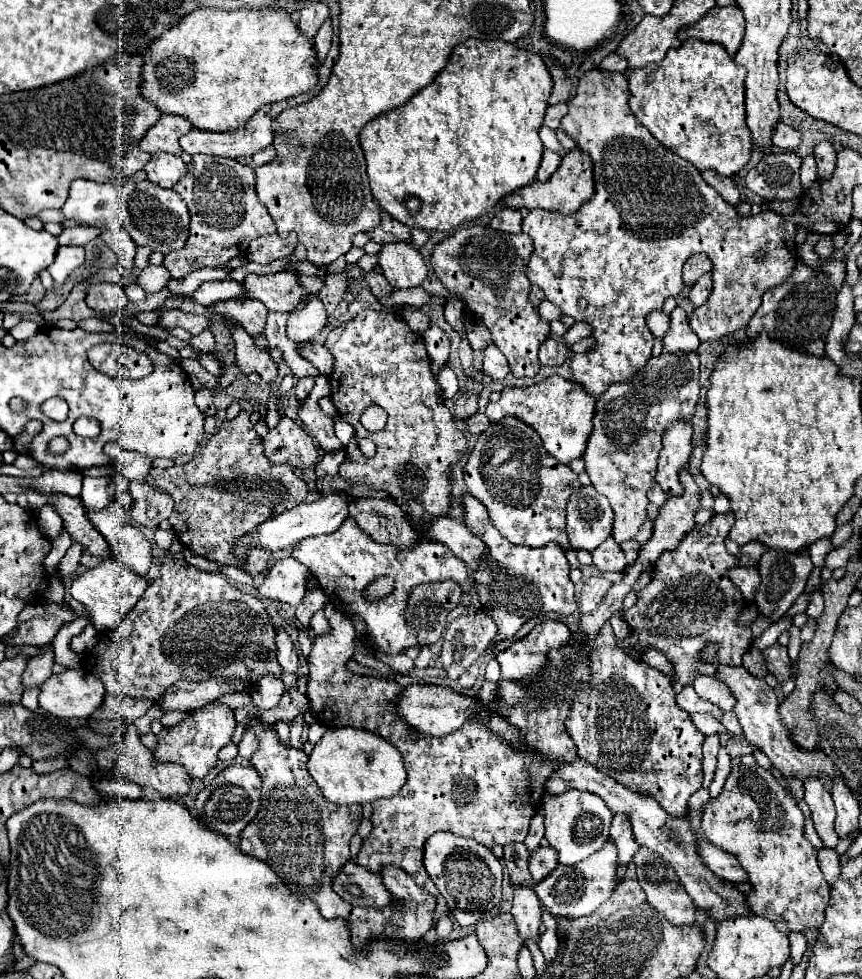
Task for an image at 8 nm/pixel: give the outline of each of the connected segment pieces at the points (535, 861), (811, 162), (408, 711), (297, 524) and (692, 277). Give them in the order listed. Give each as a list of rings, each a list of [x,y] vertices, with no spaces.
[[[539,847],[529,855],[529,871],[535,881],[545,879],[557,867],[557,853],[549,847]]]
[[[805,157],[801,163],[801,185],[809,187],[817,179],[817,163],[813,157]]]
[[[415,683],[415,685],[405,687],[395,709],[397,709],[397,715],[407,725],[433,737],[443,737],[447,733],[457,731],[467,721],[467,717],[483,711],[483,707],[475,699],[469,699],[467,695],[461,695],[457,691],[451,691],[449,687],[439,687],[433,683]]]
[[[337,491],[337,493],[331,493],[327,497],[321,497],[313,503],[303,503],[303,505],[297,505],[295,509],[291,511],[285,511],[269,521],[265,521],[263,525],[259,525],[251,535],[245,535],[241,537],[241,543],[237,545],[237,555],[245,555],[249,551],[247,545],[253,545],[253,543],[259,543],[271,551],[277,551],[277,549],[285,549],[285,547],[291,547],[295,545],[297,541],[305,539],[305,537],[311,537],[311,535],[327,535],[327,533],[333,533],[335,529],[339,529],[341,521],[345,521],[345,517],[349,515],[349,493],[347,491]]]
[[[693,255],[685,267],[683,267],[683,283],[685,285],[695,285],[695,281],[703,275],[703,273],[709,273],[711,271],[711,265],[709,265],[709,259],[707,257],[701,257],[701,255]]]

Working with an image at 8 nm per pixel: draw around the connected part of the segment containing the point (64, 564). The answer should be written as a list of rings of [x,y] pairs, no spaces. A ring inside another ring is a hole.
[[[75,543],[67,549],[65,557],[63,557],[63,559],[59,561],[59,565],[57,565],[57,573],[59,573],[61,581],[67,581],[69,577],[73,577],[73,573],[75,573],[77,567],[79,567],[79,557],[81,557],[81,553],[83,553],[81,545],[75,545]]]

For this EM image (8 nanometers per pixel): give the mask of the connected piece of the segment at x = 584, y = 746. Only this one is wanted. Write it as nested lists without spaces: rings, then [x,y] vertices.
[[[597,645],[591,649],[589,659],[591,679],[575,691],[571,713],[565,719],[565,729],[575,743],[577,757],[591,763],[627,789],[655,797],[671,817],[683,817],[689,811],[689,797],[701,789],[701,745],[705,735],[693,725],[689,713],[675,705],[673,685],[661,671],[629,657],[619,647]]]

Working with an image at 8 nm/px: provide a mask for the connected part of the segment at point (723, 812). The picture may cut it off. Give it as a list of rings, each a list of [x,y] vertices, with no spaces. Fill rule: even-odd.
[[[733,759],[733,761],[731,761],[731,775],[729,775],[729,779],[727,779],[727,783],[725,783],[721,795],[719,795],[717,799],[711,799],[711,801],[705,805],[701,827],[703,827],[705,835],[709,837],[709,841],[713,841],[713,845],[717,845],[719,849],[723,849],[723,851],[735,855],[735,857],[739,859],[741,867],[747,871],[747,881],[749,881],[749,885],[751,885],[751,891],[747,893],[745,901],[747,901],[751,913],[763,915],[763,917],[767,917],[767,919],[771,919],[771,921],[785,921],[787,927],[789,927],[789,931],[795,931],[795,933],[805,933],[807,929],[809,929],[809,931],[819,931],[819,929],[821,929],[821,925],[823,925],[823,921],[825,921],[825,907],[827,907],[827,903],[829,903],[829,883],[825,881],[825,877],[823,877],[823,873],[821,873],[821,869],[819,869],[819,865],[817,865],[817,851],[815,851],[815,847],[813,847],[813,845],[805,839],[805,835],[803,835],[805,817],[803,817],[801,809],[797,807],[797,801],[793,801],[793,797],[789,797],[789,793],[785,791],[785,787],[777,781],[777,777],[775,777],[771,771],[765,771],[765,769],[759,767],[759,765],[755,765],[755,767],[751,767],[751,769],[749,769],[749,767],[741,767],[741,765],[739,765],[739,759]]]

